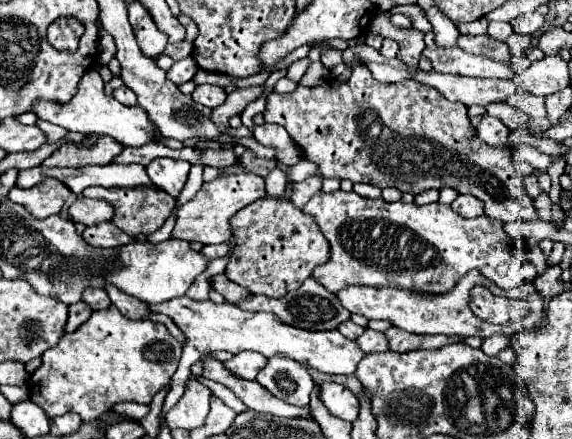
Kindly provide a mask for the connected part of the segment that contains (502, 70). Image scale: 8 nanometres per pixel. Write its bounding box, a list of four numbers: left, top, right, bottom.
[422,32,516,79]

